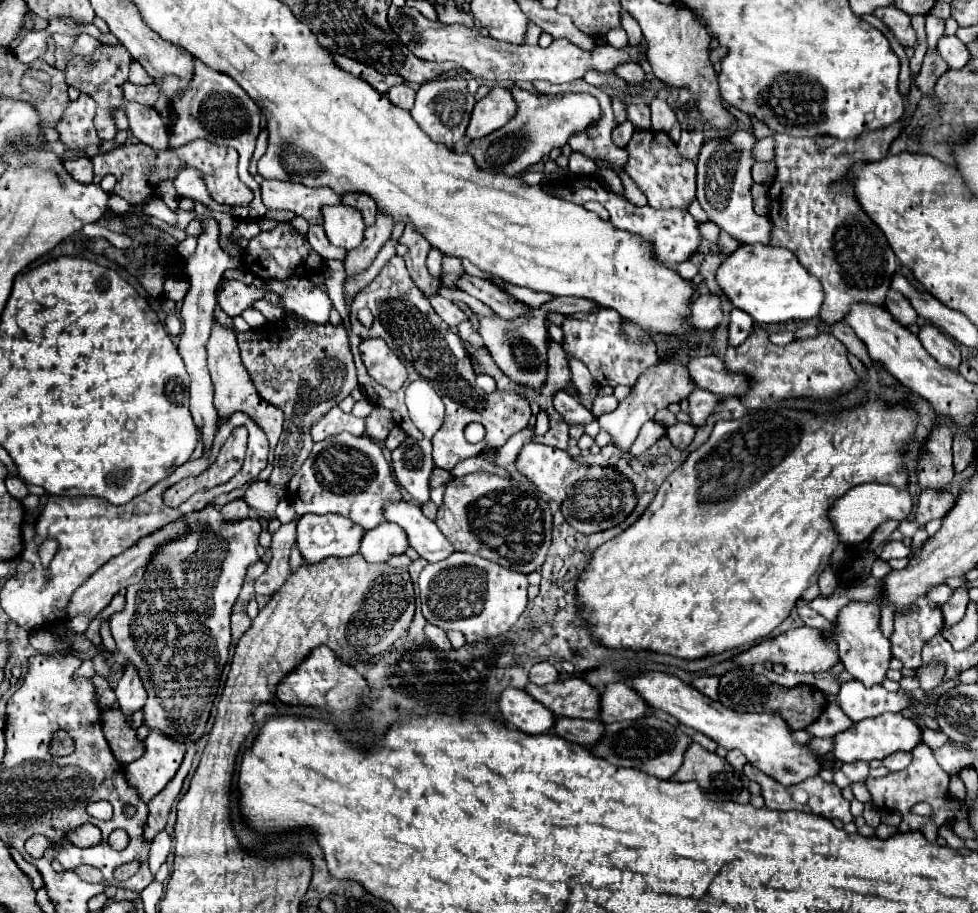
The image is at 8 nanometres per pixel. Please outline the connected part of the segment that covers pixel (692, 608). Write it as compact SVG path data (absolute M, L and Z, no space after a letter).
M870 399L862 403L860 407L852 411L844 411L840 415L814 415L808 411L778 409L778 411L756 411L736 421L718 421L710 439L700 449L692 451L686 463L682 463L682 467L678 467L678 471L674 471L666 479L666 483L662 483L662 487L658 489L658 495L654 497L646 513L630 529L626 529L612 541L592 551L590 563L586 565L586 569L582 571L576 583L578 585L576 587L578 615L586 619L592 639L608 649L620 649L620 647L632 649L632 651L650 649L662 655L696 661L696 659L724 653L728 649L734 649L744 643L752 643L756 639L770 635L790 615L792 607L796 605L800 595L808 589L808 585L812 581L818 581L818 575L830 563L830 553L838 545L838 535L830 527L828 507L854 485L862 485L870 481L888 483L894 487L908 485L908 473L904 471L904 465L902 465L902 447L912 437L914 429L916 429L916 415L910 407L902 407L902 405L886 407L882 401L876 401L876 399Z

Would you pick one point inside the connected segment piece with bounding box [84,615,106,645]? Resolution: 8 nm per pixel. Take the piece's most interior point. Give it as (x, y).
(93, 632)

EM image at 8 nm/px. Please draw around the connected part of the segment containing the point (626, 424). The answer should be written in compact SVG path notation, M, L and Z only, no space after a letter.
M670 359L670 361L660 361L658 367L650 367L650 371L646 371L646 375L642 375L642 379L638 379L636 387L630 391L630 395L616 407L616 411L612 413L606 413L606 415L600 415L598 417L598 423L602 429L606 429L614 443L622 449L622 451L628 451L634 443L634 439L638 437L638 431L640 427L654 419L654 413L658 409L664 409L672 403L680 403L684 399L690 397L690 393L696 389L688 369L682 367L682 363L678 359Z

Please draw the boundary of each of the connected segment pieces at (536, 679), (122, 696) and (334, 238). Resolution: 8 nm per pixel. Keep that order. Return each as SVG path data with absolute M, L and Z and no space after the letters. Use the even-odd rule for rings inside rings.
M536 663L536 665L528 671L528 681L534 683L534 685L554 683L554 681L558 681L558 671L556 671L550 663Z
M126 667L114 693L118 697L118 705L124 717L134 715L146 703L146 689L142 687L142 681L138 679L138 673L134 671L134 667Z
M334 205L334 207L324 207L322 213L324 213L324 231L332 245L350 251L362 243L366 225L362 223L358 211L346 205Z

